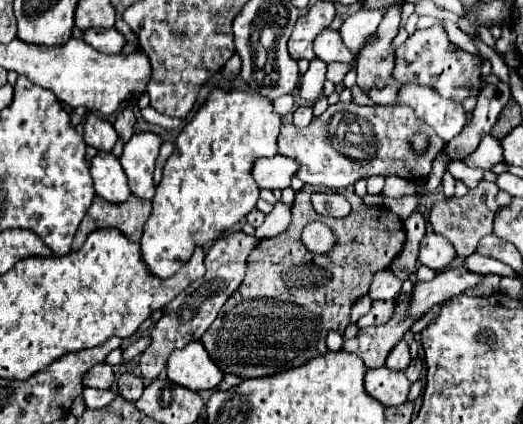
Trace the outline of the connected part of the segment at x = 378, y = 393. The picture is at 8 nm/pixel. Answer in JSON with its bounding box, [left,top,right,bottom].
[364,367,410,407]

